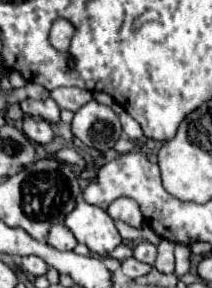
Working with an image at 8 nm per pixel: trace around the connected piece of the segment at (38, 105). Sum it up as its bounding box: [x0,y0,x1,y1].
[21,98,59,122]

